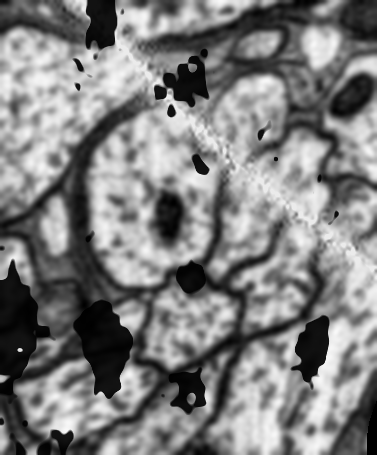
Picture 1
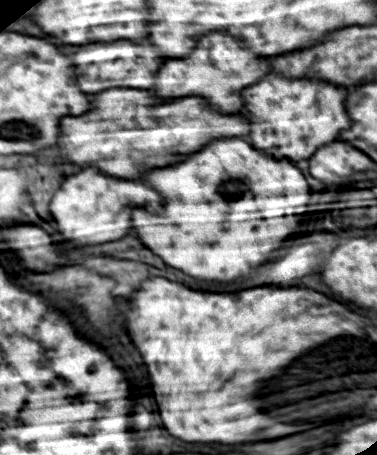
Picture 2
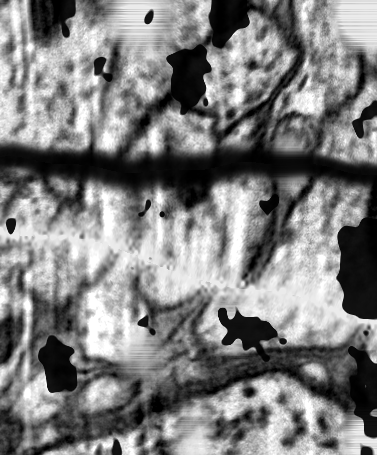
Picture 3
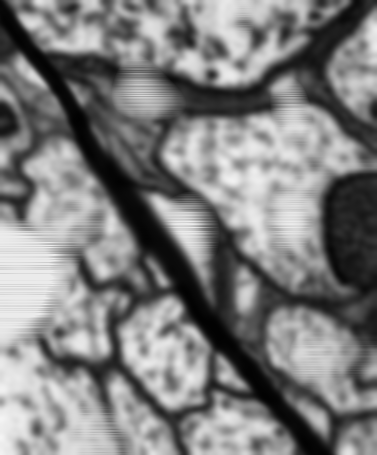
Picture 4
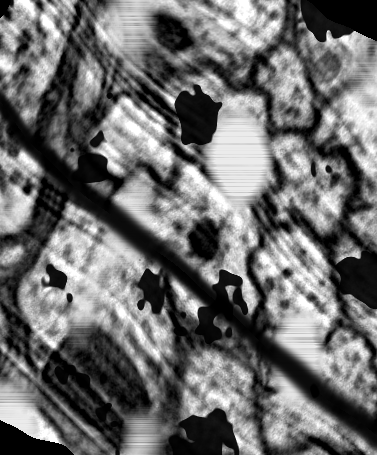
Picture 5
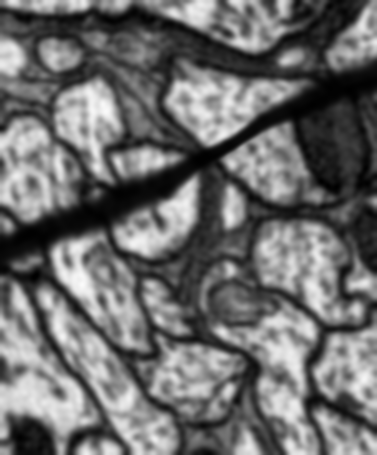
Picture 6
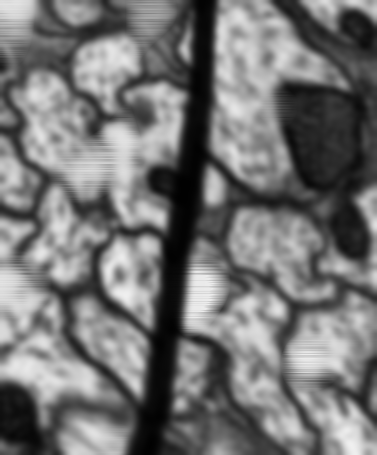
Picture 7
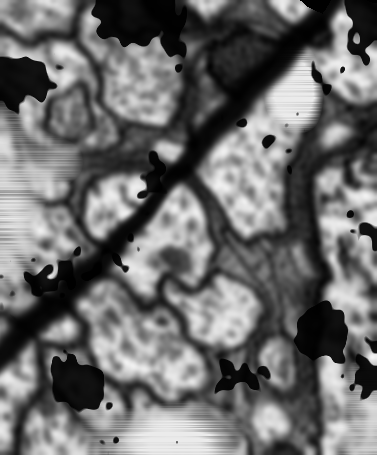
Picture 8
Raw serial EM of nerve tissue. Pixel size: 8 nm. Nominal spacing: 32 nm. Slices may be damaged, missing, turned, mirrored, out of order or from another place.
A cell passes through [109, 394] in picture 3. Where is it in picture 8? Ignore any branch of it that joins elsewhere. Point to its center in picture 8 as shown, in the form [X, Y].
[276, 363]

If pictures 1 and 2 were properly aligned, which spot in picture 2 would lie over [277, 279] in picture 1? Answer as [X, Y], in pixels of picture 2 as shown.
[216, 74]

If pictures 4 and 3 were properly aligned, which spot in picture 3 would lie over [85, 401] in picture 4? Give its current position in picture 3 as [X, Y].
[74, 126]

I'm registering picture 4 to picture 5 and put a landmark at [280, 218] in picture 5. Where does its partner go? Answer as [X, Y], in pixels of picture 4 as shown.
[127, 299]

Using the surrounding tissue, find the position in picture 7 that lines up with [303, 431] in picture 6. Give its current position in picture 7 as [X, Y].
[284, 411]

